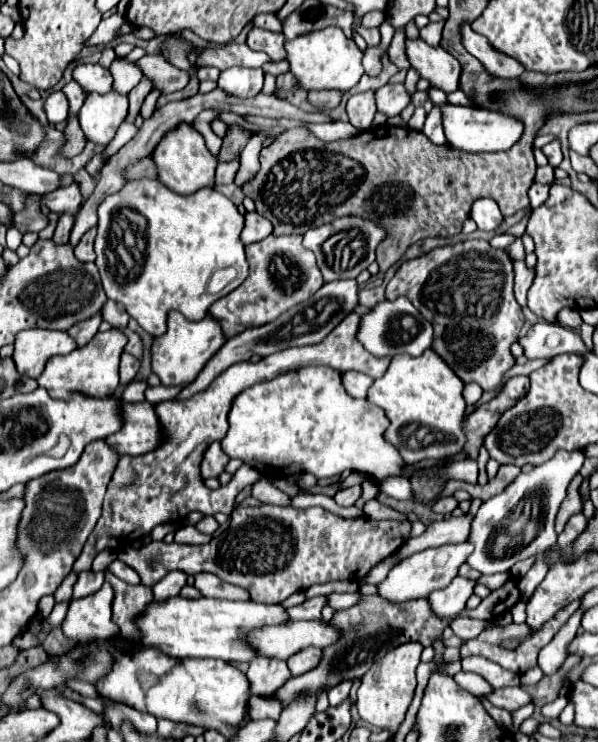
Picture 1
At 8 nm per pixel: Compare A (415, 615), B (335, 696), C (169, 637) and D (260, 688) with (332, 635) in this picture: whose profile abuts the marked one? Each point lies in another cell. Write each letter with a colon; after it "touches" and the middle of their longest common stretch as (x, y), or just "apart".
A: touches (338, 639)
B: apart
C: touches (261, 627)
D: touches (273, 657)

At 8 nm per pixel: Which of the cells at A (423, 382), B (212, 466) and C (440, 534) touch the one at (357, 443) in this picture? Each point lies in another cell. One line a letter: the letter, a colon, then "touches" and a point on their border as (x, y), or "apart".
A: touches (386, 429)
B: touches (223, 450)
C: apart

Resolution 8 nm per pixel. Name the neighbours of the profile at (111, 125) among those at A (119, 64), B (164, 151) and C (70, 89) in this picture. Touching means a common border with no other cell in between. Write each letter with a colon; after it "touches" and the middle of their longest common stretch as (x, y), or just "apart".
A: touches (119, 92)
B: apart
C: touches (83, 103)

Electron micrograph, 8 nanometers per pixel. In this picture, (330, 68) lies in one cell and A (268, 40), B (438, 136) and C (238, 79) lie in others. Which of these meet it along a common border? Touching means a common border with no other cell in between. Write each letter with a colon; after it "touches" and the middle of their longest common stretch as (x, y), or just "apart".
A: touches (285, 49)
B: apart
C: apart

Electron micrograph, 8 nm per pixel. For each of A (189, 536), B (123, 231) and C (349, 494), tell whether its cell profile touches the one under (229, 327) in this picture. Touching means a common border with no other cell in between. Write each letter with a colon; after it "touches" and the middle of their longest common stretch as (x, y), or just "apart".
A: apart
B: touches (236, 287)
C: apart

